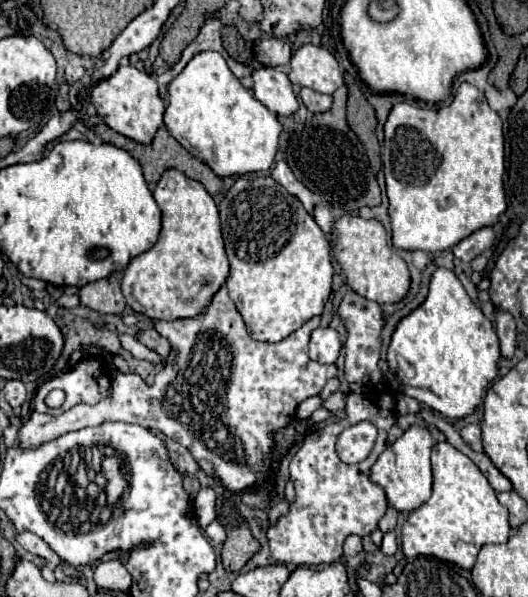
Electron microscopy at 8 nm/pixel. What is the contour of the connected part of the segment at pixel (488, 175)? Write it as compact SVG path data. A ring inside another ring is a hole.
M461 83L451 105L441 109L421 109L411 103L395 103L385 121L383 141L383 173L385 191L389 199L389 221L391 221L391 243L397 249L407 251L445 251L455 247L461 239L469 237L481 227L497 223L505 211L505 149L503 149L503 125L499 115L487 105L483 91L471 83Z

